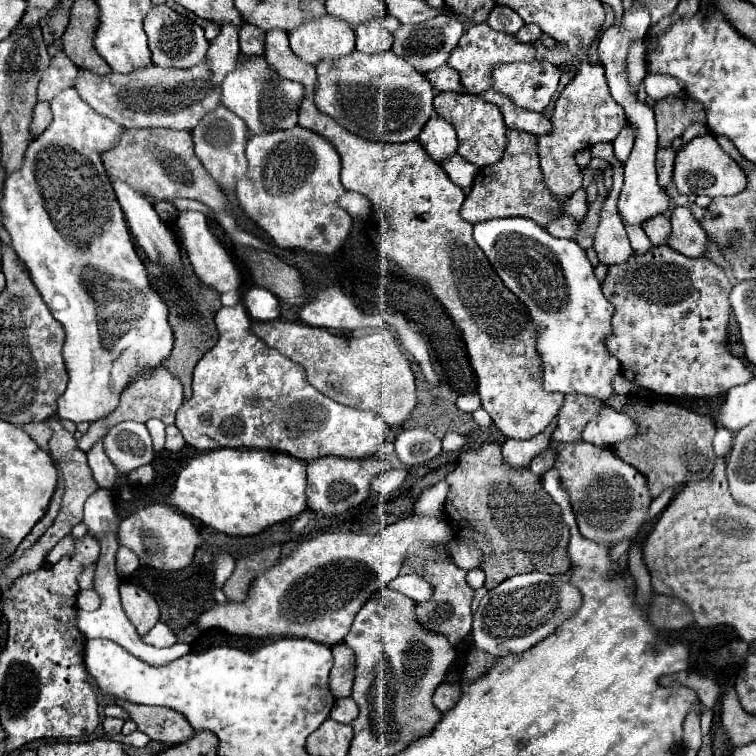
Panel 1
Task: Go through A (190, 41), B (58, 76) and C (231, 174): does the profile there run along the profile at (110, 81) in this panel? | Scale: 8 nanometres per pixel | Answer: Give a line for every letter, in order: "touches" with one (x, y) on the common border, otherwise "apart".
A: touches (183, 68)
B: touches (75, 77)
C: touches (202, 117)

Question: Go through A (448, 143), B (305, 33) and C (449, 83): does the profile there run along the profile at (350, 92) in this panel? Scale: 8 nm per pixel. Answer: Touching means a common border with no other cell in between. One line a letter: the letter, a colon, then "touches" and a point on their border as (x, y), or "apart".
A: touches (424, 125)
B: touches (335, 57)
C: touches (430, 83)

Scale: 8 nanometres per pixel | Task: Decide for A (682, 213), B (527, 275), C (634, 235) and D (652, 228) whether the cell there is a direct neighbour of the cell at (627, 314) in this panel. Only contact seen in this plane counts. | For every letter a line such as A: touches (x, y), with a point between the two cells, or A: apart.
A: touches (682, 253)
B: touches (609, 302)
C: touches (643, 252)
D: touches (659, 245)

